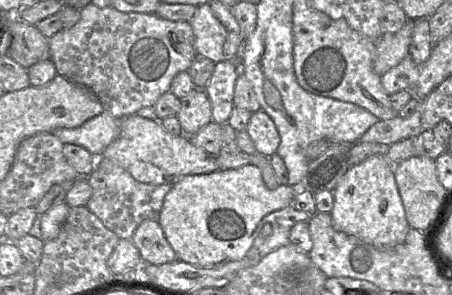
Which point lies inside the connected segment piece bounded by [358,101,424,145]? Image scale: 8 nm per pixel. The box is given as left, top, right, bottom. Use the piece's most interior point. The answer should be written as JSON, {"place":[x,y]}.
{"place":[388,132]}

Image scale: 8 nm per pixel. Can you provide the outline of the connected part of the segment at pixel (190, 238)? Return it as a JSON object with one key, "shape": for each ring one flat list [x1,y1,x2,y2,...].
{"shape":[[247,164,239,168,228,170,216,170,212,173,186,175,175,182,164,198,164,202,158,216,158,222,164,232,164,235,173,248,177,259,200,267,211,267,221,262,238,261,244,258,253,243,253,232,260,221,268,214,283,209,289,205,294,205,294,198,297,194,297,188,290,185,279,185,276,189,268,189,262,177,261,169,253,164]]}

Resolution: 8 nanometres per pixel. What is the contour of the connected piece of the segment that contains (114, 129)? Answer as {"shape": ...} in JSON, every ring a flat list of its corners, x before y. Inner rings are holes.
{"shape":[[103,111,79,127,58,128,52,133,62,143,81,146,99,158,104,150,119,136,120,119,115,118,107,111]]}

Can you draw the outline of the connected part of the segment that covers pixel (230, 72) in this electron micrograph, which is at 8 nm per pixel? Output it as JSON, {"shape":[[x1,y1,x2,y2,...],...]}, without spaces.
{"shape":[[236,61,215,64,212,76,204,88,212,108,212,121,225,124,234,108,233,98,240,68]]}

